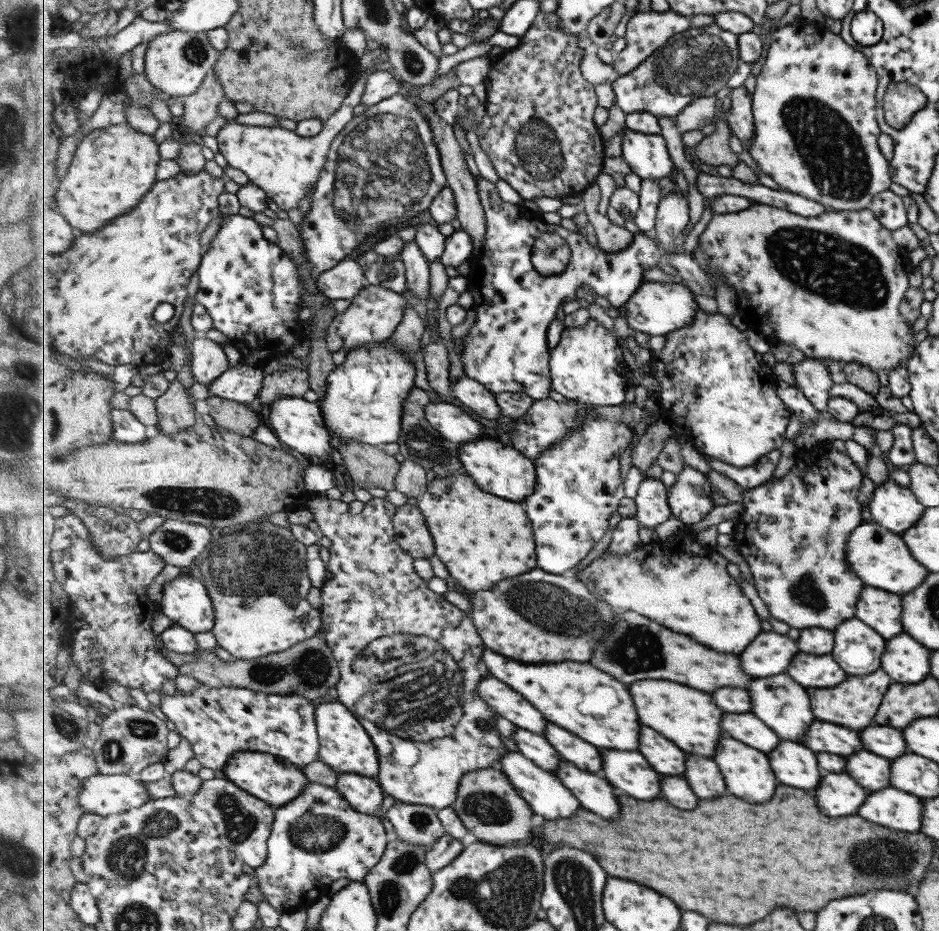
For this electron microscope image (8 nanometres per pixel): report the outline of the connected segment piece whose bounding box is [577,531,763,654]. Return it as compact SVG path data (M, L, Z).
M688 531L678 532L669 535L665 540L657 538L650 543L641 543L635 550L620 555L611 554L606 549L602 555L578 572L577 577L583 582L594 580L600 597L611 606L625 611L635 611L717 652L739 654L763 632L762 619L753 608L751 600L743 594L737 580L729 574L729 560L721 556L716 547L699 544L695 536L696 534L693 536Z

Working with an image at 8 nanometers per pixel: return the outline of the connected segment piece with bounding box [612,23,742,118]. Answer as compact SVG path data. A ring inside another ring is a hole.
M717 23L691 28L670 38L652 58L612 82L616 104L626 114L647 111L657 116L676 118L695 99L713 96L725 88L741 61L738 34L721 28Z

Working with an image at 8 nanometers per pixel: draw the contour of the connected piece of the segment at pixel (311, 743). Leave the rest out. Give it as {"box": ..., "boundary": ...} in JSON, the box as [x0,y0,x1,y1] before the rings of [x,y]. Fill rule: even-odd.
{"box":[158,683,321,772],"boundary":[[[203,683],[190,694],[181,694],[177,691],[175,696],[162,696],[158,712],[174,723],[175,731],[184,736],[203,767],[213,771],[224,772],[229,760],[236,753],[257,751],[273,754],[291,762],[295,766],[305,768],[321,760],[320,734],[316,723],[316,706],[301,694],[281,695],[265,694],[249,688],[213,688]]]}

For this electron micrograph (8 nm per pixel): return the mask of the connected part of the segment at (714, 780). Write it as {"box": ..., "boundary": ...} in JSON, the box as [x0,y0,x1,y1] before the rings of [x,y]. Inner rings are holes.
{"box":[684,754,727,798],"boundary":[[[688,754],[684,777],[699,798],[717,798],[727,792],[725,777],[717,762],[705,755]]]}

